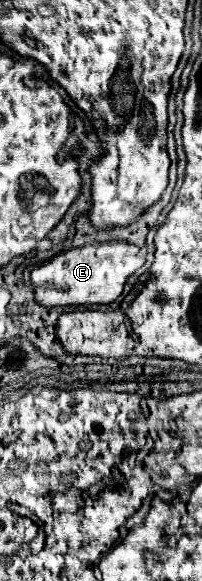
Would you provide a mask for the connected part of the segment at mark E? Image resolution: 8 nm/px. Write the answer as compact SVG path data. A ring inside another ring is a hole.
M93 242L81 248L71 248L31 270L35 298L45 308L111 304L121 296L127 278L143 264L143 250L129 242Z

